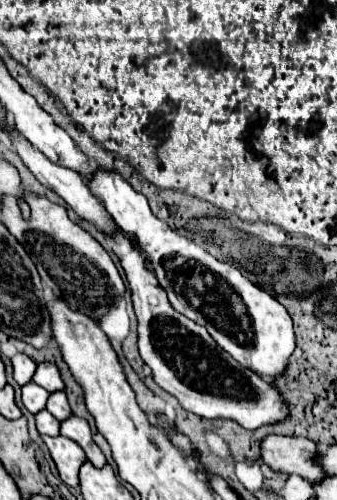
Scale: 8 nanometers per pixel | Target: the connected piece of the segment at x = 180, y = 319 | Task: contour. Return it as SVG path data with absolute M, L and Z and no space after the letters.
M117 237L113 251L121 259L129 287L133 289L141 359L151 367L153 379L161 389L175 395L181 407L191 413L207 419L231 419L245 429L279 423L289 417L287 401L275 385L249 369L241 369L235 359L229 359L229 355L213 343L213 337L205 331L205 327L193 323L171 307L165 291L157 283L157 277L145 267L143 255L137 249Z

